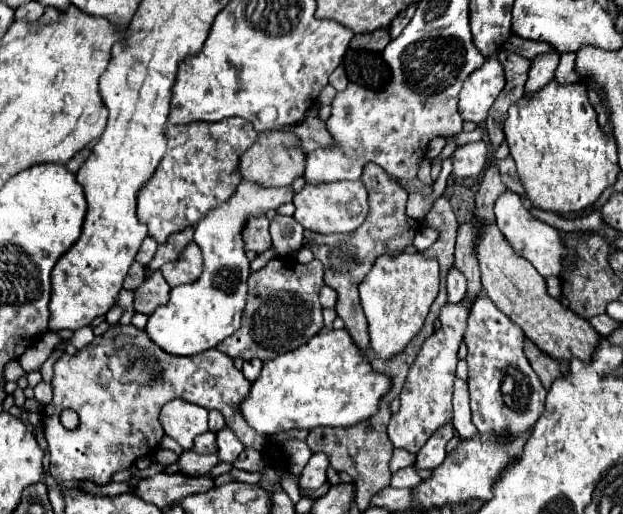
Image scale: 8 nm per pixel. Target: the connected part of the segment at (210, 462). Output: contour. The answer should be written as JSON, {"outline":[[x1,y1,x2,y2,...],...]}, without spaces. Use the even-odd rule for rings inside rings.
{"outline":[[183,451,179,455,179,465,181,465,181,473,187,473,187,475,203,475,203,473,209,473,215,465,219,463,219,455,199,455,195,451]]}

